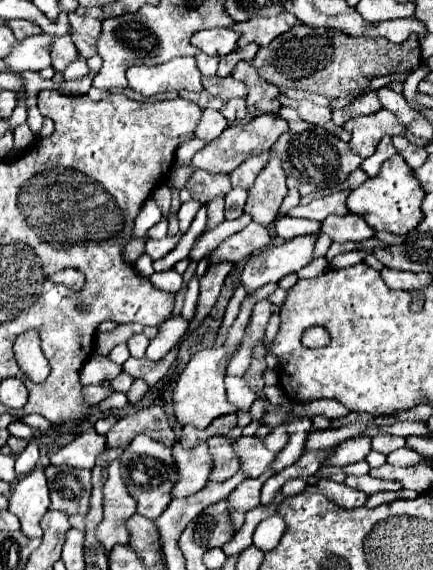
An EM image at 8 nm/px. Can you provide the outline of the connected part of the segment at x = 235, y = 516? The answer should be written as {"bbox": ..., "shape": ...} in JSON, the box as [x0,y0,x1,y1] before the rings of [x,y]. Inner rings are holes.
{"bbox":[226,479,262,531],"shape":[[[246,479],[228,495],[226,501],[230,505],[232,525],[236,531],[240,531],[240,527],[244,525],[246,511],[260,505],[260,489],[262,489],[262,483],[258,479]]]}

